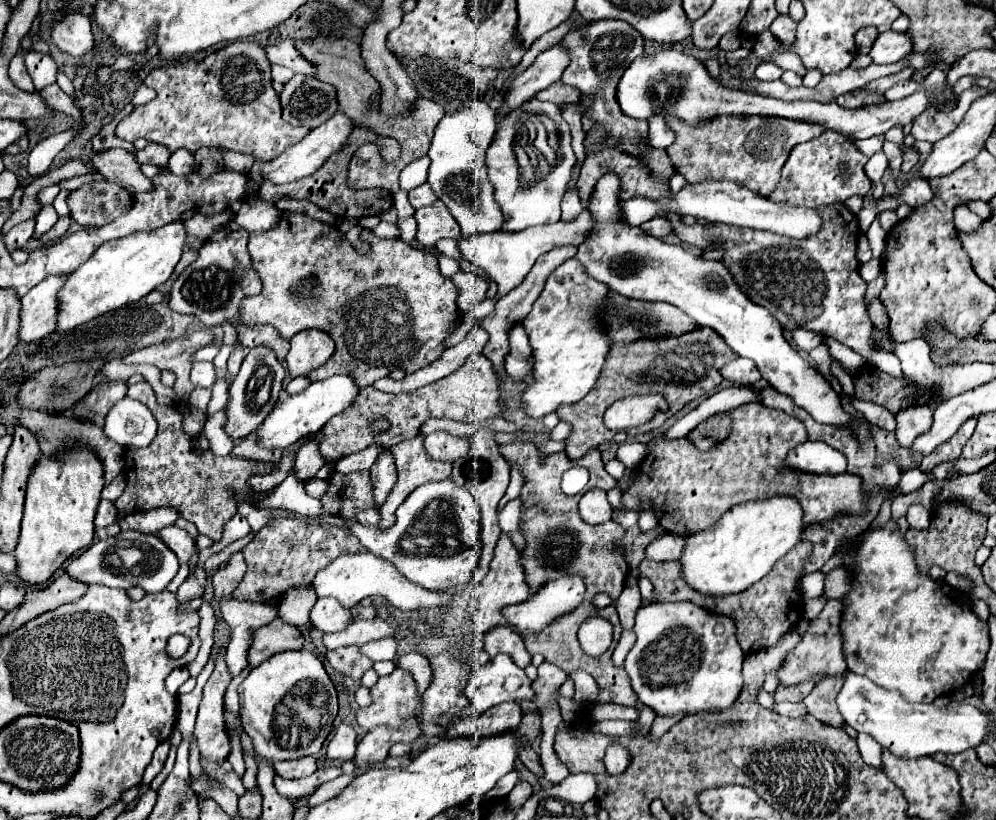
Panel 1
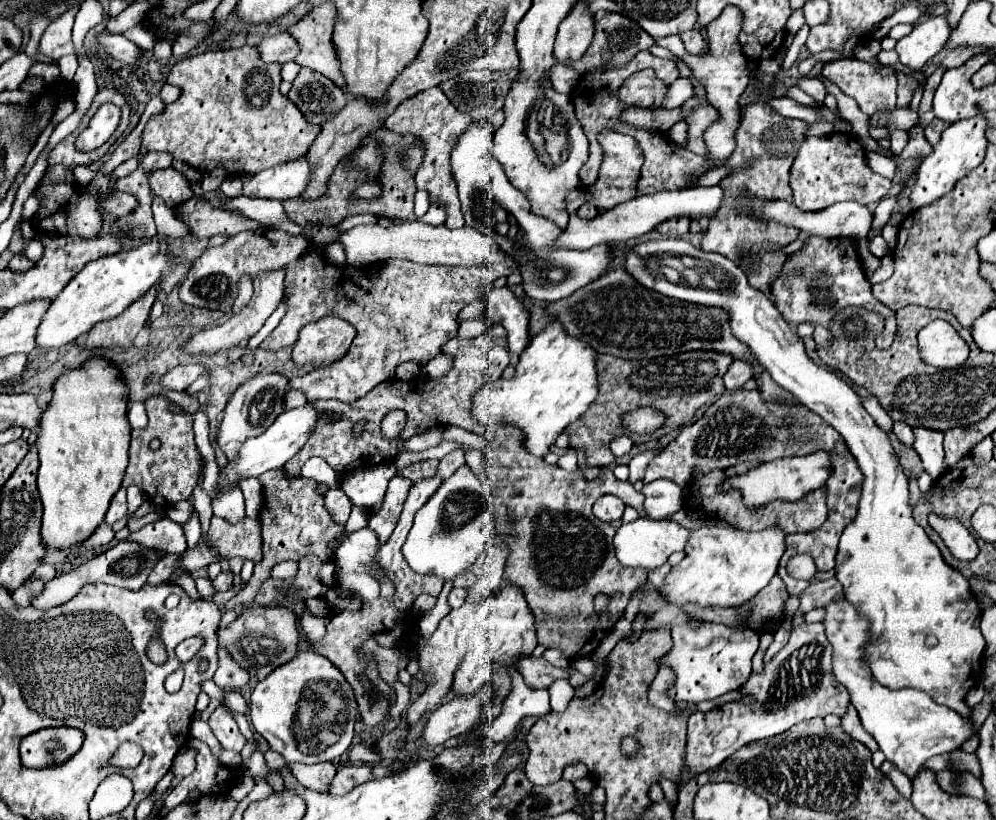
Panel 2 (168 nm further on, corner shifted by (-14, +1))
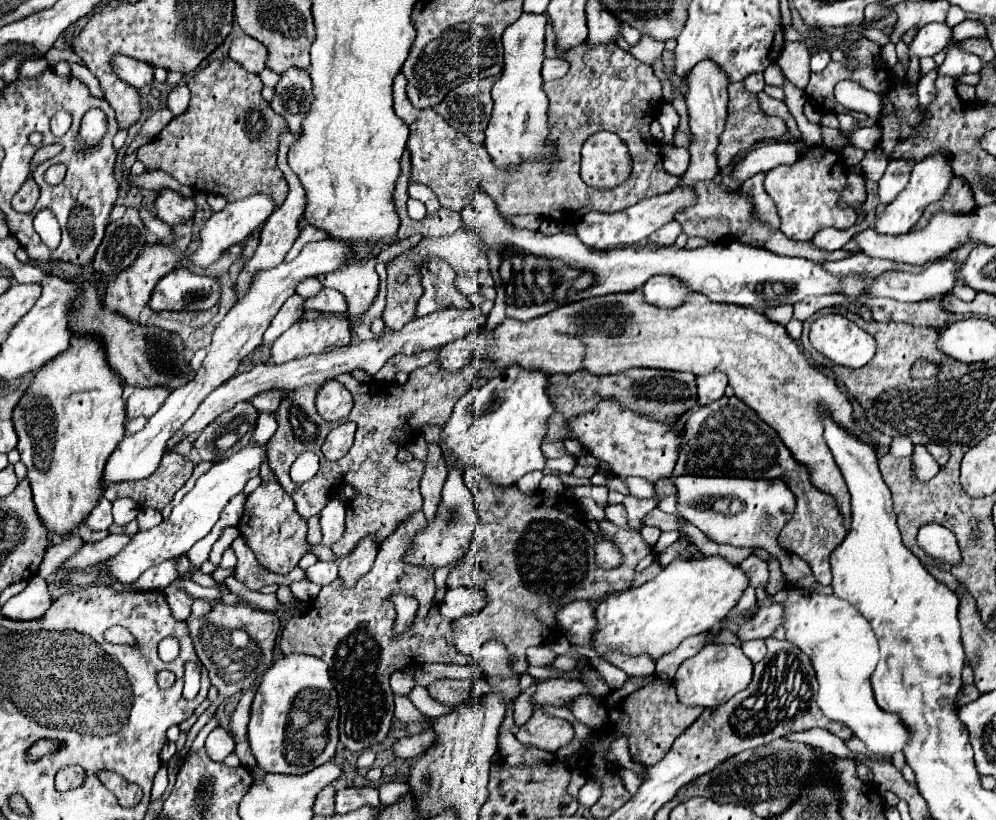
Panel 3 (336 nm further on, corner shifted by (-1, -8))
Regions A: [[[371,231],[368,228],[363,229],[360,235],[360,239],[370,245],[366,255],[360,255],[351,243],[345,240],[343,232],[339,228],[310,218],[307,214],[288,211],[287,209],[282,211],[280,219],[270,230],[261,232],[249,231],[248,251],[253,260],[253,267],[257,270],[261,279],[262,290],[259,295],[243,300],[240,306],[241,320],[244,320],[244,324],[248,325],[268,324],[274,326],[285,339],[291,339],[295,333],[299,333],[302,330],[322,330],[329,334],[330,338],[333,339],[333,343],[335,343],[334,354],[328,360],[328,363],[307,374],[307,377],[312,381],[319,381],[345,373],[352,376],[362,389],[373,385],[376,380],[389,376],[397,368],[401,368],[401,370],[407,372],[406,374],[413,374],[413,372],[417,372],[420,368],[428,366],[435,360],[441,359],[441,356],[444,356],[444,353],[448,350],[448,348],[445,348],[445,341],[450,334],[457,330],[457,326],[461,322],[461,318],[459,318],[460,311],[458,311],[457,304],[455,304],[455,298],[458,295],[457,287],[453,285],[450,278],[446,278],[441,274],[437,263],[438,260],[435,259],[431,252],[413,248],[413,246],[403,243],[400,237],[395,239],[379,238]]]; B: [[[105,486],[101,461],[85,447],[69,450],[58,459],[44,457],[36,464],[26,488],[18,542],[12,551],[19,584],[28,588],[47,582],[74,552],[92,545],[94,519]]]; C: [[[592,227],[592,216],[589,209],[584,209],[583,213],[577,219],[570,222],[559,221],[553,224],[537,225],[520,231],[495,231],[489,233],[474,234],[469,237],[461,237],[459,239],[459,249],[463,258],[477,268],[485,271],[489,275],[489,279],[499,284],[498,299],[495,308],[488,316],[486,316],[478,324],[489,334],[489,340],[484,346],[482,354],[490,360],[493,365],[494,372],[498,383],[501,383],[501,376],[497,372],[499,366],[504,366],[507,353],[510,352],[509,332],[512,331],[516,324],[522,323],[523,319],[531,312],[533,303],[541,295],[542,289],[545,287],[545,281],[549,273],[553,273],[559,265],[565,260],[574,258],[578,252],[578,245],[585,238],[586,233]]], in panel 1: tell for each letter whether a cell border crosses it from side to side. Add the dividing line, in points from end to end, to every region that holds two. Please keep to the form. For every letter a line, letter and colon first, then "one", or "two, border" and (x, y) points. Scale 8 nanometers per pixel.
A: one
B: one
C: two, border (577, 245), (567, 243), (544, 251), (528, 269), (524, 278), (515, 287), (498, 297)

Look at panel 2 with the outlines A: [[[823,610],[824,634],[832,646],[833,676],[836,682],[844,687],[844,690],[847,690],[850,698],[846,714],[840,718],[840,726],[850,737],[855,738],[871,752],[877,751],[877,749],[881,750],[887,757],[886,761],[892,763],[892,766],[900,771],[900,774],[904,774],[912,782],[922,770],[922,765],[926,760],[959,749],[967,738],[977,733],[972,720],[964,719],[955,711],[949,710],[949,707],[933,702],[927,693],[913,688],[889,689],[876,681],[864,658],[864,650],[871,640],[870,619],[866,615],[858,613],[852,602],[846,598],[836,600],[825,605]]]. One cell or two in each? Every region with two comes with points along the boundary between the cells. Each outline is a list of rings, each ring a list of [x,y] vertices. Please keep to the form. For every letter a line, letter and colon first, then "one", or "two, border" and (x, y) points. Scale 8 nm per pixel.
A: two, border (849, 704), (856, 711), (863, 728), (874, 740), (878, 748)

